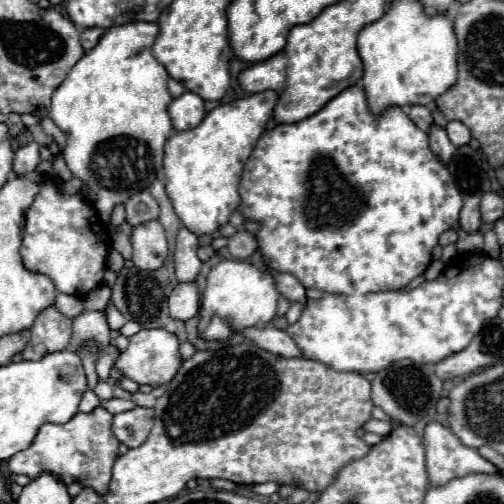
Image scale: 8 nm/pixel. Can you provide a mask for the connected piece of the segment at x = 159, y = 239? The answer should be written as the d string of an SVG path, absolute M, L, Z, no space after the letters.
M146 222L132 230L132 262L138 270L152 272L164 266L168 258L168 242L160 222Z

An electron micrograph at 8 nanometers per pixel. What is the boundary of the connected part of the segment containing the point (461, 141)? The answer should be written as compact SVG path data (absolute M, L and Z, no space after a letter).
M450 122L446 126L446 134L450 138L450 142L460 148L460 146L466 146L470 142L470 130L466 126L462 126L462 122Z

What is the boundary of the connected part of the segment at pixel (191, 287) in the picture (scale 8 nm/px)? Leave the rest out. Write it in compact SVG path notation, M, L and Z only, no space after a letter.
M182 282L170 294L170 316L178 320L190 320L198 314L198 284Z

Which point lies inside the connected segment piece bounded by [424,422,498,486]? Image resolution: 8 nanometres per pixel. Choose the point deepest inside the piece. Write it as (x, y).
(446, 459)

